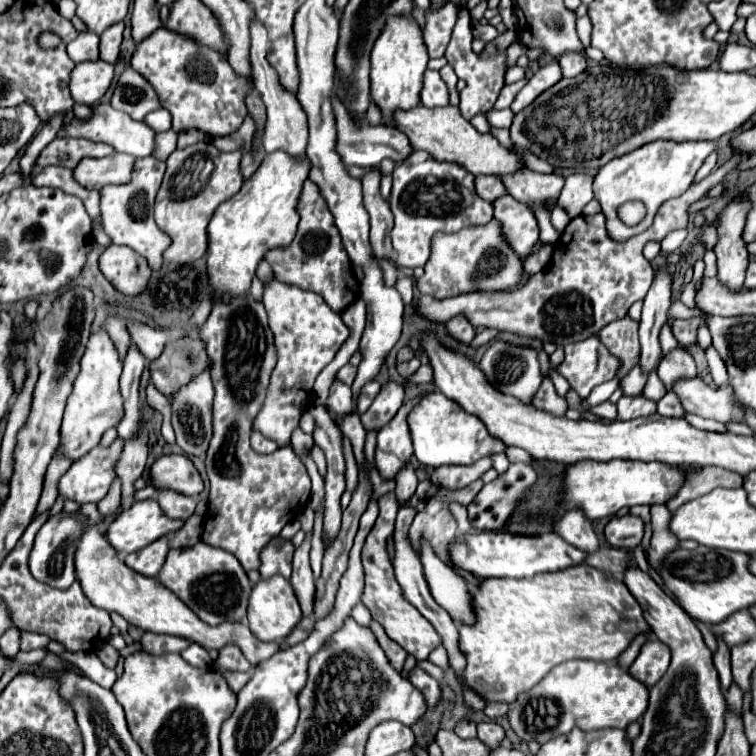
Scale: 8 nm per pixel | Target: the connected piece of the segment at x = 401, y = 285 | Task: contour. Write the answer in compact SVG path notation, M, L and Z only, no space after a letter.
M400 275L398 283L396 283L396 289L402 295L404 303L410 303L412 301L412 291L414 291L414 277L412 275Z

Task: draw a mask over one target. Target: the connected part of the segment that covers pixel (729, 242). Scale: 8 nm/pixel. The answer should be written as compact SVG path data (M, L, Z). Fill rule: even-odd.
M728 203L722 209L720 219L720 241L714 249L718 257L718 281L728 287L732 293L742 291L744 273L748 267L748 251L746 243L742 241L742 229L746 223L748 203Z

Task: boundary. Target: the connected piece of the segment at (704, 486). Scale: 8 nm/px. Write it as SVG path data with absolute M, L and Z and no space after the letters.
M706 467L700 473L694 473L688 477L686 485L680 489L680 493L666 503L666 507L674 513L684 505L686 501L692 501L692 497L702 497L710 493L716 487L740 487L742 477L738 473L726 471L722 467Z

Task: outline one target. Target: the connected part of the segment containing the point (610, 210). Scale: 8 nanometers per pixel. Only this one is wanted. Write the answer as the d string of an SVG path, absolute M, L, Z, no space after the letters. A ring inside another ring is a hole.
M652 141L636 151L630 151L606 163L594 177L594 197L602 205L602 213L606 215L606 229L610 237L614 241L624 241L626 237L634 237L634 233L644 233L652 225L654 215L658 207L664 203L664 199L682 195L692 185L696 171L702 167L706 157L714 149L716 147L712 141L682 141L682 143ZM626 201L642 201L648 209L644 221L636 227L626 227L616 215L616 209Z

